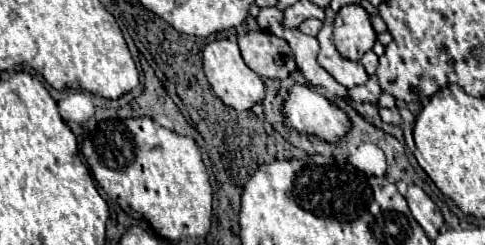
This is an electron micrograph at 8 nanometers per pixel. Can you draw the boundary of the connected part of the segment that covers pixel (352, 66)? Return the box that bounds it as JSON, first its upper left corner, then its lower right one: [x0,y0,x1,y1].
[317,16,367,88]

